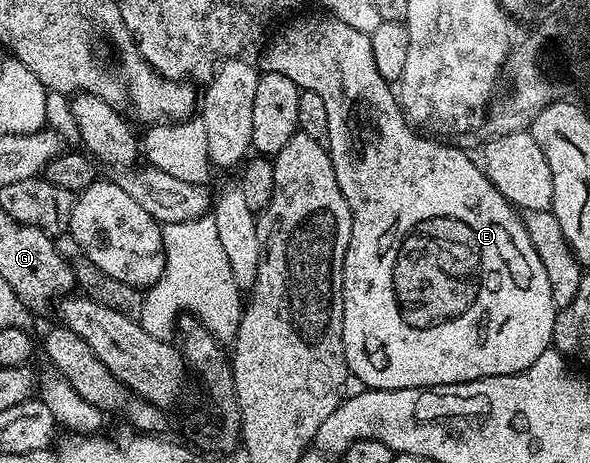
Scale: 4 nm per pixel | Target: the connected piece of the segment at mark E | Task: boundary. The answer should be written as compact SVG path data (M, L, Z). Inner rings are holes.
M323 16L300 17L290 22L285 29L278 30L268 50L258 60L258 65L261 70L269 73L286 75L286 79L294 82L300 90L318 91L318 95L322 95L322 103L326 103L326 115L330 115L326 148L332 157L338 187L342 187L342 195L346 195L346 203L352 212L350 243L342 267L342 343L349 374L358 376L369 389L428 389L431 385L457 385L467 381L481 381L484 377L523 374L524 369L530 367L530 363L534 363L534 359L538 359L538 355L545 353L552 345L558 308L551 298L546 268L542 267L538 253L531 246L521 214L498 192L483 168L467 157L468 153L463 148L460 150L452 145L439 145L428 137L419 137L411 129L413 126L401 109L393 86L382 79L382 75L378 75L378 67L374 67L371 36L362 31L354 31L354 27L349 27L334 16Z

